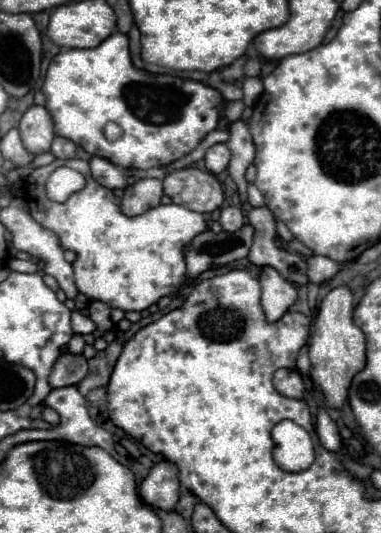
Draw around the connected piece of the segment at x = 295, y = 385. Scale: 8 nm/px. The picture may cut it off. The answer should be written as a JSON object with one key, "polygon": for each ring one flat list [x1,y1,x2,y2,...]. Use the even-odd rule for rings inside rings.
{"polygon":[[279,368,273,374,273,384,283,396,289,396,289,398,301,398,303,396,303,390,305,390,303,378,295,370,297,368]]}

